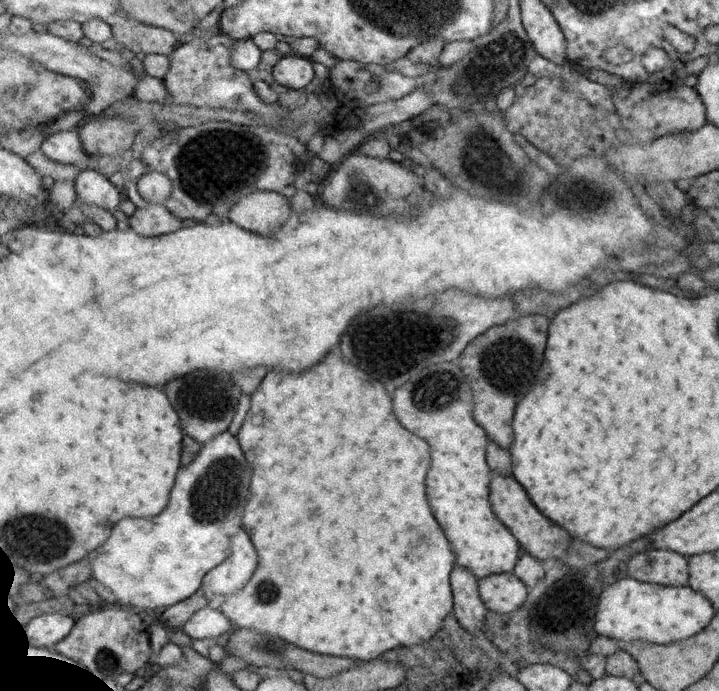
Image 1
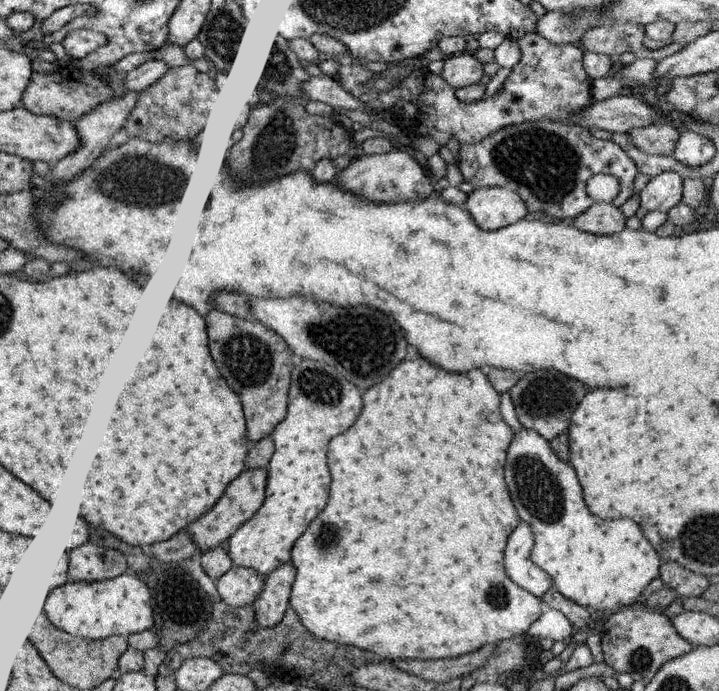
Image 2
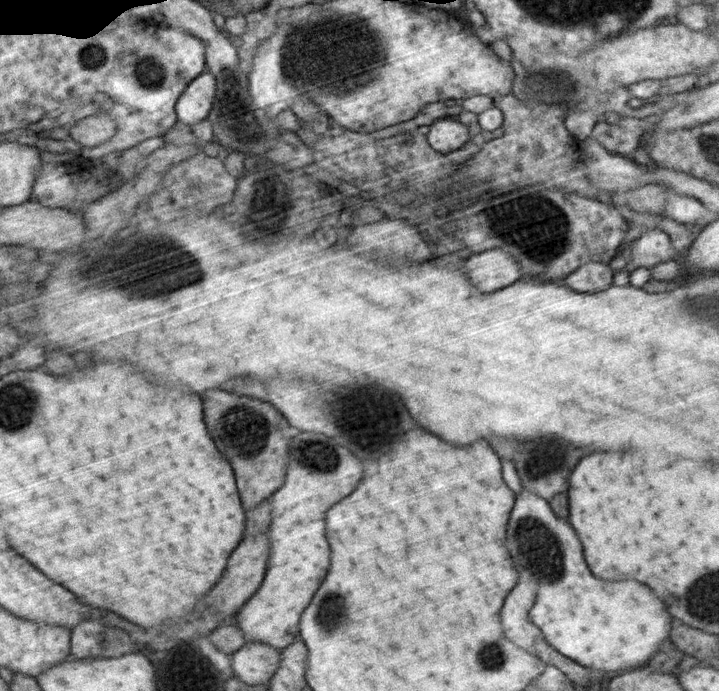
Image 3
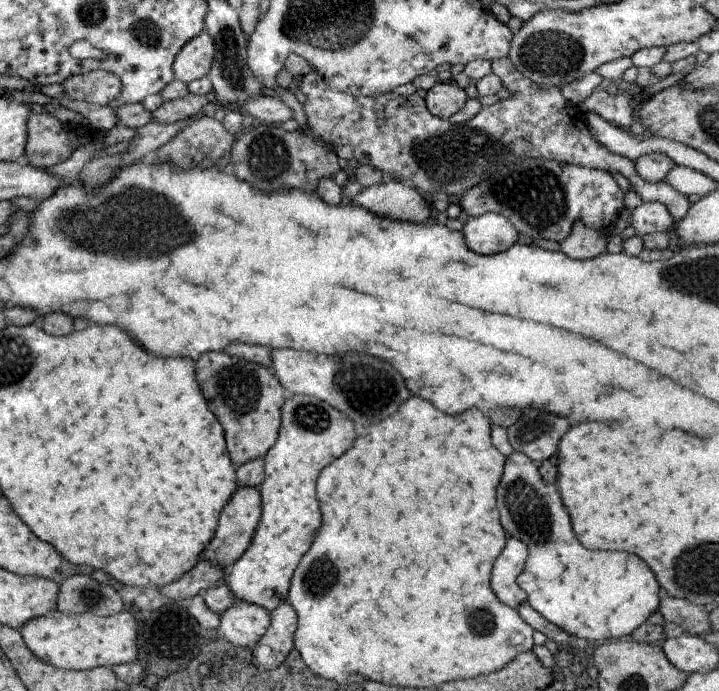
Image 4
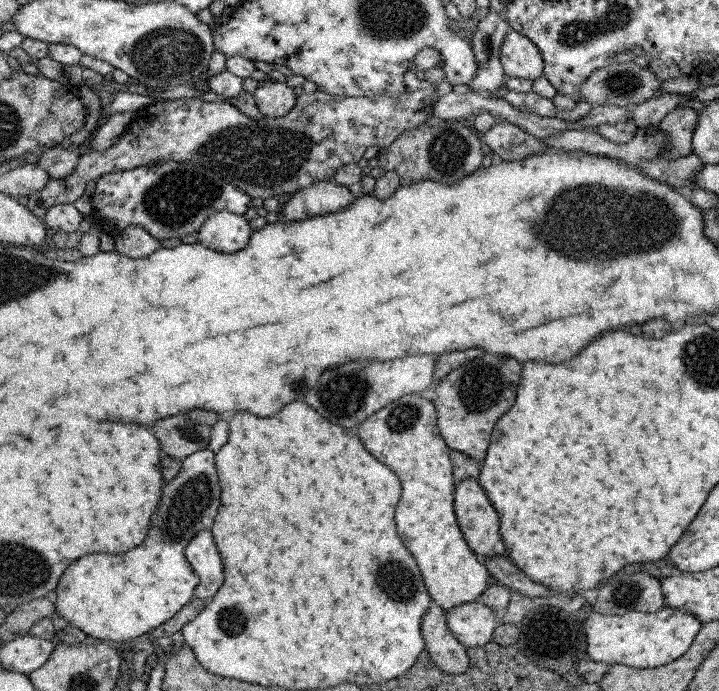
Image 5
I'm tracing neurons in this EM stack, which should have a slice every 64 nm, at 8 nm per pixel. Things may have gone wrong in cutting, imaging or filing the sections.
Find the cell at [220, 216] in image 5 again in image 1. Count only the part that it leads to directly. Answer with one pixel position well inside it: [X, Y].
[262, 213]

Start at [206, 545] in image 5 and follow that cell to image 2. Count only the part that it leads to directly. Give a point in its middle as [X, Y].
[517, 564]

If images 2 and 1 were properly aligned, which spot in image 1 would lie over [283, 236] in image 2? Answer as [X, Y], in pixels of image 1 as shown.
[462, 242]

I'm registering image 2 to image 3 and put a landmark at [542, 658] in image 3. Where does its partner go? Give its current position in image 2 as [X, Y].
[544, 599]

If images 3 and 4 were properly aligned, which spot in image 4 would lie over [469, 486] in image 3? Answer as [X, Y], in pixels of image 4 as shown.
[459, 451]

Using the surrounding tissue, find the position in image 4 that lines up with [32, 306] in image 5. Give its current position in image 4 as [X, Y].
[686, 306]

